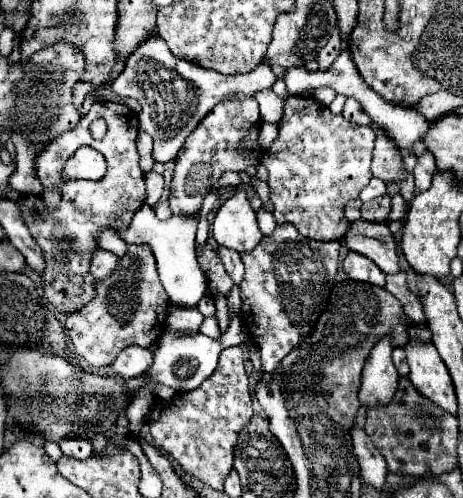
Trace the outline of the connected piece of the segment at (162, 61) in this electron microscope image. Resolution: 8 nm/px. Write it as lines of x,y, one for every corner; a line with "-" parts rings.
155,32
145,38
135,52
125,60
123,72
109,82
109,90
123,98
137,98
143,106
143,114
139,114
139,128
145,130
153,138
153,158
155,162
167,162
177,156
185,138
197,128
197,124
223,100
239,98
239,96
255,96
271,88
277,82
277,76
263,62
247,74
223,76
215,70
201,68
193,62
181,60
173,56
165,44
165,40

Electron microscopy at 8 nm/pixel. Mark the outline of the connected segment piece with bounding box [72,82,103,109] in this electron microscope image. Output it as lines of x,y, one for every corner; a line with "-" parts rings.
77,82
72,88
73,92
73,104
77,109
80,109
85,96
88,93
94,93
97,95
101,94
101,90
103,90
103,85
93,86
89,83

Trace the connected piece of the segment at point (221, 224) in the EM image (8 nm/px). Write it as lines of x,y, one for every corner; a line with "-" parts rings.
241,186
221,204
213,220
213,238
231,250
247,252
257,246
263,234
257,228
255,212

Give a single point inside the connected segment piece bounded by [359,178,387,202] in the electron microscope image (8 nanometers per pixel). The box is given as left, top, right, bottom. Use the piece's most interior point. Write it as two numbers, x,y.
376,187

